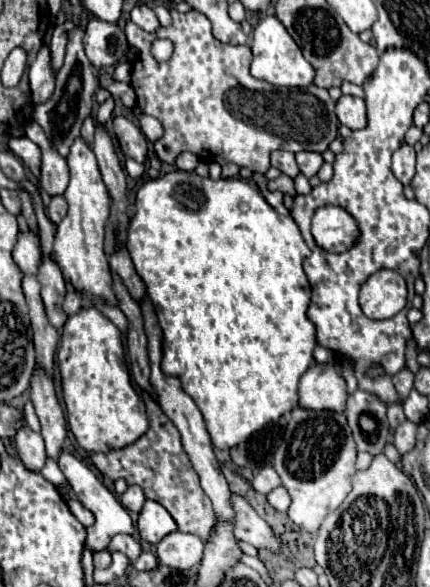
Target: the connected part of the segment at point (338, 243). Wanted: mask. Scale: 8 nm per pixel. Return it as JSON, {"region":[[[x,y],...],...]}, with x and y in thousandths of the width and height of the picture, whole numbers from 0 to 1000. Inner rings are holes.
{"region":[[[786,349],[744,353],[726,370],[726,404],[763,431],[800,431],[833,414],[833,380]]]}

